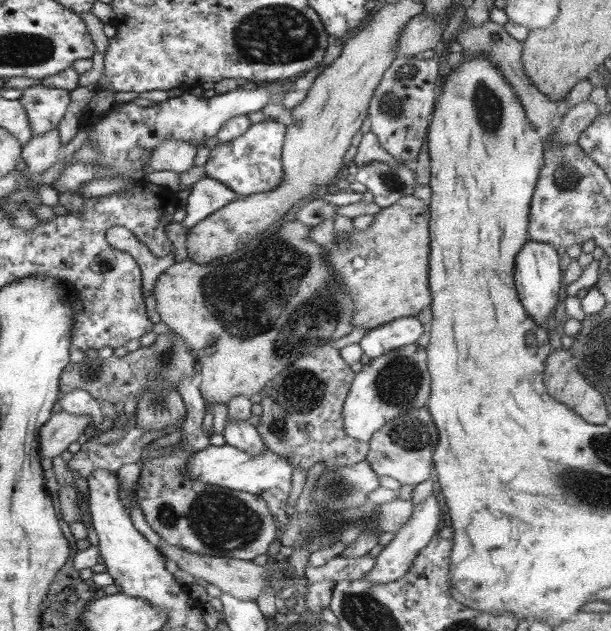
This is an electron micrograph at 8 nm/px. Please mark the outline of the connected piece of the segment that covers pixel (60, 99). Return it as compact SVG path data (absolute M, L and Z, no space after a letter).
M41 83L22 90L18 101L27 113L33 137L58 126L67 110L70 92L71 90L49 88Z

